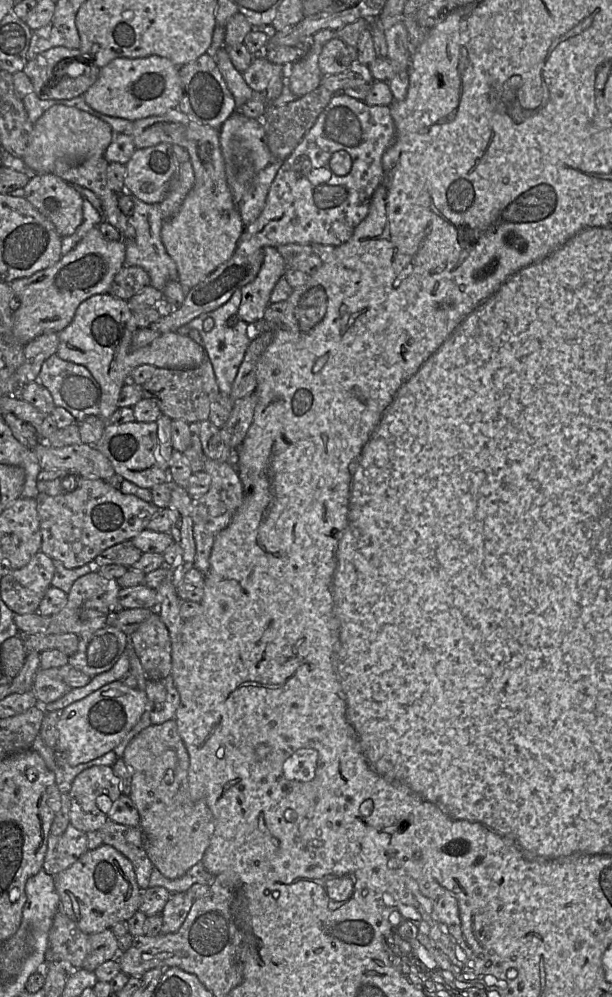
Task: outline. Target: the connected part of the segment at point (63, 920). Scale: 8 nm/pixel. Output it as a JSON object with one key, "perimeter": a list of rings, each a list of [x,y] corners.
{"perimeter":[[[63,911],[55,914],[48,941],[54,961],[66,966],[67,975],[82,967],[88,953],[89,935],[83,933]]]}

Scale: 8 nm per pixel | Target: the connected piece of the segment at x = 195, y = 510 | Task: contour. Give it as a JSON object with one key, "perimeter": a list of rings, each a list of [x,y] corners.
{"perimeter":[[[204,457],[204,471],[211,476],[211,485],[205,494],[192,497],[191,517],[195,541],[194,567],[206,574],[214,539],[232,520],[243,501],[244,490],[238,471],[232,462],[219,462]]]}

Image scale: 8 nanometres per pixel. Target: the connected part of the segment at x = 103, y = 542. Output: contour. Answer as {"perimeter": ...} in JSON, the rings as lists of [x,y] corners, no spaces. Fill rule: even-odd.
{"perimeter":[[[79,477],[77,486],[72,492],[57,496],[40,493],[35,500],[42,536],[40,552],[52,560],[60,561],[68,569],[92,563],[95,557],[105,549],[131,540],[147,528],[148,522],[159,510],[152,502],[142,500],[133,494],[122,493],[107,481],[92,477]]]}

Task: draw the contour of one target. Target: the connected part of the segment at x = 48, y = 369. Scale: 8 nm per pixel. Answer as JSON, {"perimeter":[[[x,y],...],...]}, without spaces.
{"perimeter":[[[54,354],[42,364],[37,381],[50,392],[55,406],[70,412],[76,422],[82,422],[88,416],[99,416],[101,387],[85,366],[64,361]]]}

